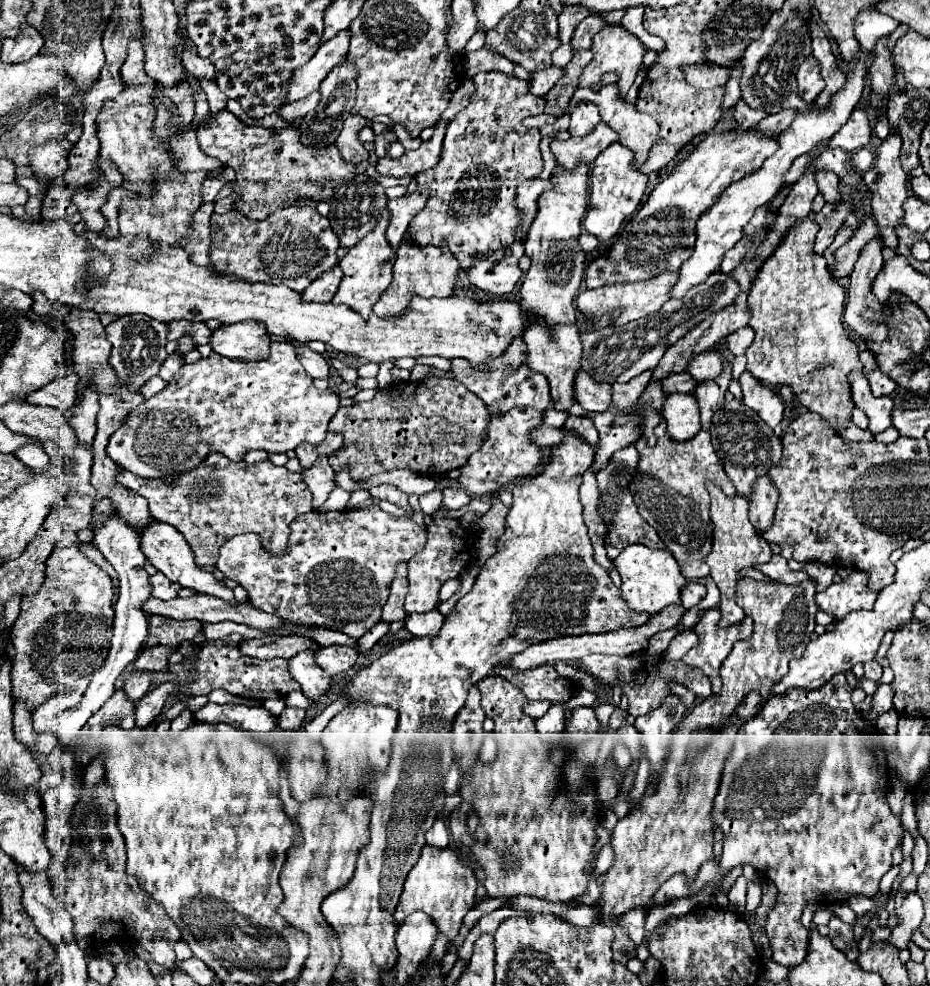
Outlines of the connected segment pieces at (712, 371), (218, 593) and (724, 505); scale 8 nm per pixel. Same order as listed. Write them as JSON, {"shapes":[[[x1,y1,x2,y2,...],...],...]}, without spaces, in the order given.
{"shapes":[[[705,351,701,355,695,355,693,361,689,363,687,371,699,383,705,381,707,377,717,377,721,373,721,357,715,351]],[[151,521,149,527,145,527,143,535,141,535,141,551,145,553,145,557,153,563,153,567,157,567,169,581,173,583,179,583,183,587,189,587,197,593,205,593,205,595,213,595,213,597,219,597,223,601,235,601,233,599,233,591,229,587,225,587,221,581,217,581,213,577,213,573,205,573,197,563,195,563,195,557,193,557,193,551,189,547,189,543,185,541,185,537,175,529,175,527,169,527,167,523,157,523,157,521]],[[707,481,707,491,711,495,711,521,713,521,713,547,711,553,703,559,709,569,711,569,711,577,715,581,715,585,721,591,721,601,719,601,719,609,723,613,721,619,721,627,729,627,733,623,739,623,745,613,743,609,735,603,735,585,737,585,737,571,743,567,753,567,757,563,769,561,771,559,771,547,769,543,763,539,761,531,755,529,747,517,747,509,749,509,749,501,741,495,735,495,733,499,727,497,721,487,713,485,711,481]]]}

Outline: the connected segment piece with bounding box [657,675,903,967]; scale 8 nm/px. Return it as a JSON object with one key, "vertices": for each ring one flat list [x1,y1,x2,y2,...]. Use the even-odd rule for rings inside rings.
{"vertices":[[835,675,835,679,825,683,821,691,793,691,789,699,771,699,761,715,749,719,749,723,739,729,733,751,725,761,719,793,713,805,713,827,723,831,721,865,713,861,705,863,697,873,697,879,689,885,686,885,685,875,673,875,663,883,661,891,657,891,657,903,697,893,705,883,719,875,719,869,727,871,737,865,761,869,779,889,775,907,767,913,765,923,773,959,779,965,795,967,805,959,807,929,801,925,801,911,807,901,831,903,847,901,851,895,877,895,881,877,891,869,891,853,903,837,903,829,886,801,888,762,885,772,878,772,878,791,873,787,873,743,877,743,877,731,873,733,873,727,867,731,869,725,851,703,851,691,853,689,845,675],[867,733,871,737,869,745,865,743],[777,933,783,933,793,941,775,939]]}

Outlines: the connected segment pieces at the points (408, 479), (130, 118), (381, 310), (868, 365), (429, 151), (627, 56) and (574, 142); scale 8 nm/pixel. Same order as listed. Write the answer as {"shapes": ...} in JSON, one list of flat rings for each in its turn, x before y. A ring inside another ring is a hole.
{"shapes":[[[397,469,391,473,381,473,381,475,373,475,371,479,359,481,361,489,367,489,367,491,375,485,381,485,381,483,391,483,391,485,399,487,401,491,405,491,407,495,425,495,435,489,435,481,431,477,417,475,409,469]],[[135,39,129,41,129,55,121,67,121,79,125,83,125,89,121,95,117,95,111,101,105,101,97,115,97,139,101,143,99,155,103,159,111,159,121,175,123,175,123,187,137,191,137,193,149,193,153,189,153,181,159,173,167,175,171,173,171,157,159,147,157,137,153,133,153,119,155,119,155,107,151,105,151,91,153,87,139,87,149,83,149,77,145,75,143,63,145,53,143,45]],[[403,237,401,245,397,249,397,261,393,265,393,281,385,289,381,299,375,303,373,313,381,315,381,317,399,315,399,311,405,311,405,307,409,307,411,295,421,295,421,297,453,295,457,271,459,271,459,263,451,255,449,249,441,249,441,247,433,247,433,245,419,247,409,237]],[[861,347,861,363,863,363,863,375,867,377,873,395,891,395,895,391,895,383,891,379,887,379,887,375,877,367,873,353,867,351,865,347]],[[439,121,435,125,433,139,427,143,421,143,421,147,415,151,405,151,405,155,401,155,401,159,391,159,391,157,379,159,377,171,381,175,391,175,391,177,405,177,405,175,415,177,417,173,435,167,441,159,447,123,449,121]],[[607,25,603,27,595,37,593,37,593,45,591,45,591,51,593,51,593,59,591,63,585,67,583,75,581,75,581,85,579,87,591,87,593,83,601,83,601,75,603,73,619,73,621,79,619,79,619,91,621,95,625,95,629,91,629,87,633,84,639,67,643,65,643,56,648,50,648,47,644,45,635,35,631,35,627,29,623,29,621,25]],[[601,121,585,137,569,137,567,141,555,139,551,143,551,151,557,159,557,163,561,163,565,167,575,167,581,161,583,163,593,163,595,157,617,139,619,139,619,135]]]}

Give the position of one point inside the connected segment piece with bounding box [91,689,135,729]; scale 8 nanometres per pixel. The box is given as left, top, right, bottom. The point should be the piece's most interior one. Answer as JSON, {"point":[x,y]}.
{"point":[118,711]}

